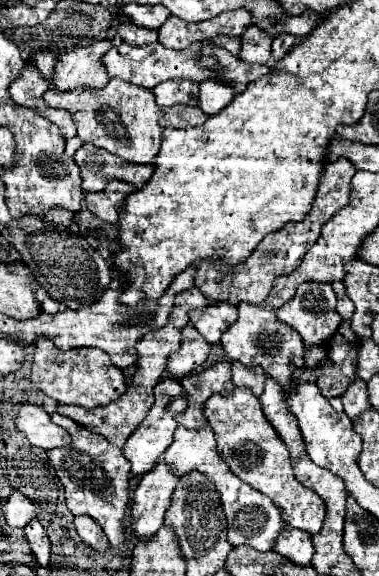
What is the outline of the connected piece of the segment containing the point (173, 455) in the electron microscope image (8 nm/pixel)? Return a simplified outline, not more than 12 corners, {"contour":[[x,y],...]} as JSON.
{"contour":[[179,426],[163,462],[215,484],[227,540],[275,548],[287,522],[269,496],[239,480],[209,426]]}

